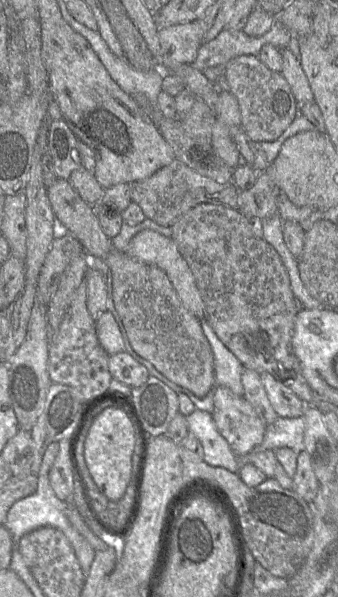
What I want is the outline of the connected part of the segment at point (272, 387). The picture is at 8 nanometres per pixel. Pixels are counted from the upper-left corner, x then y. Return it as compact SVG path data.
M260 374L267 397L281 418L296 418L304 414L306 404L274 375Z

